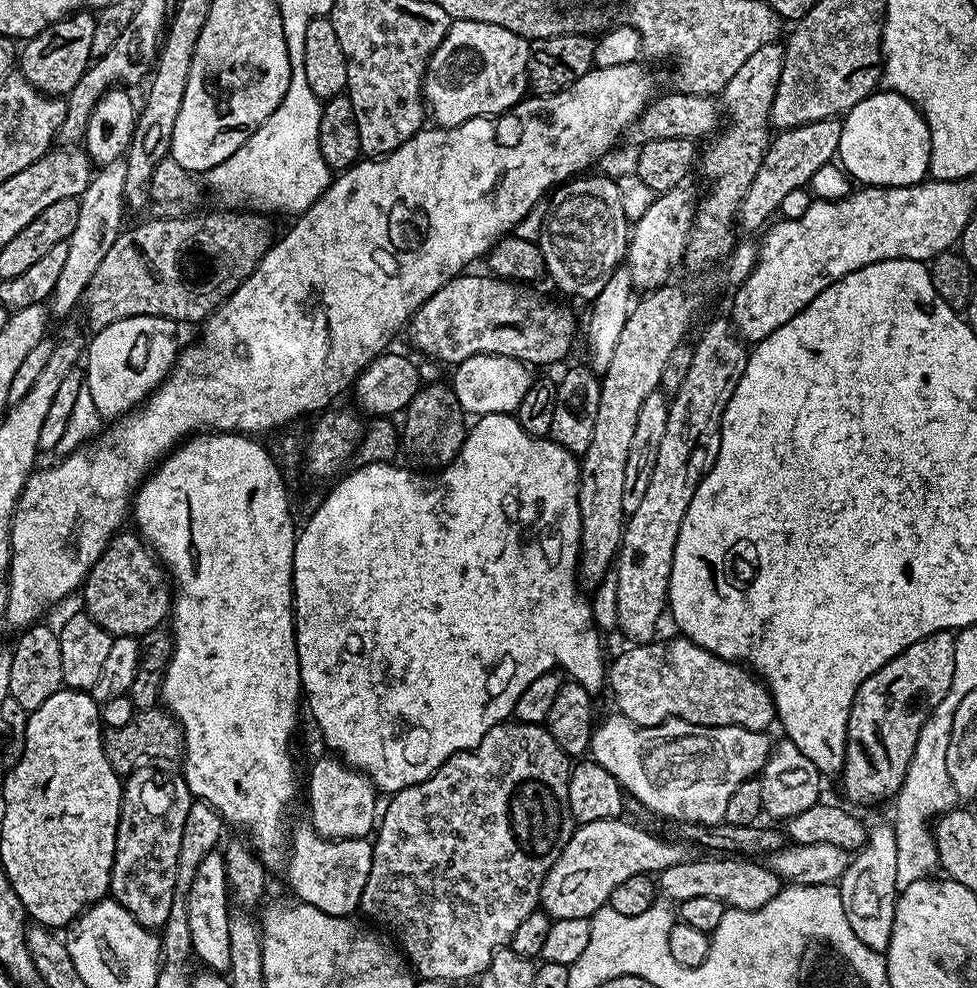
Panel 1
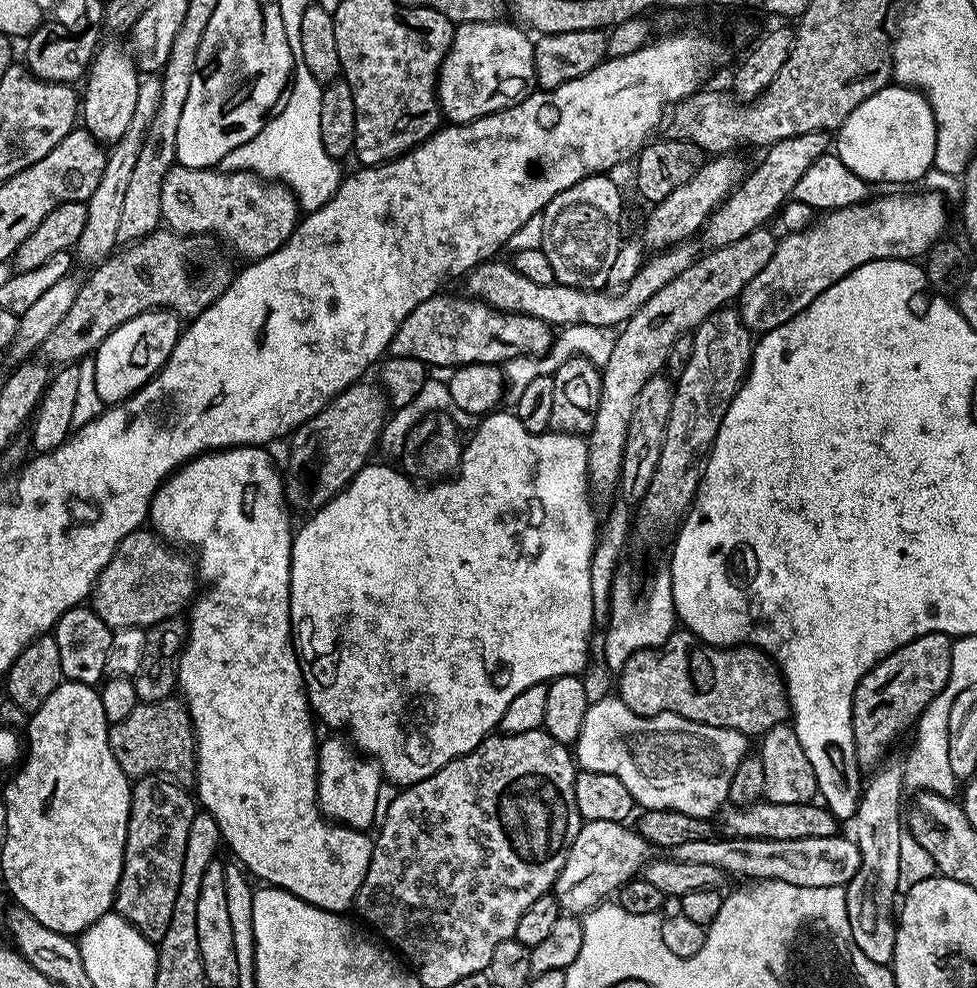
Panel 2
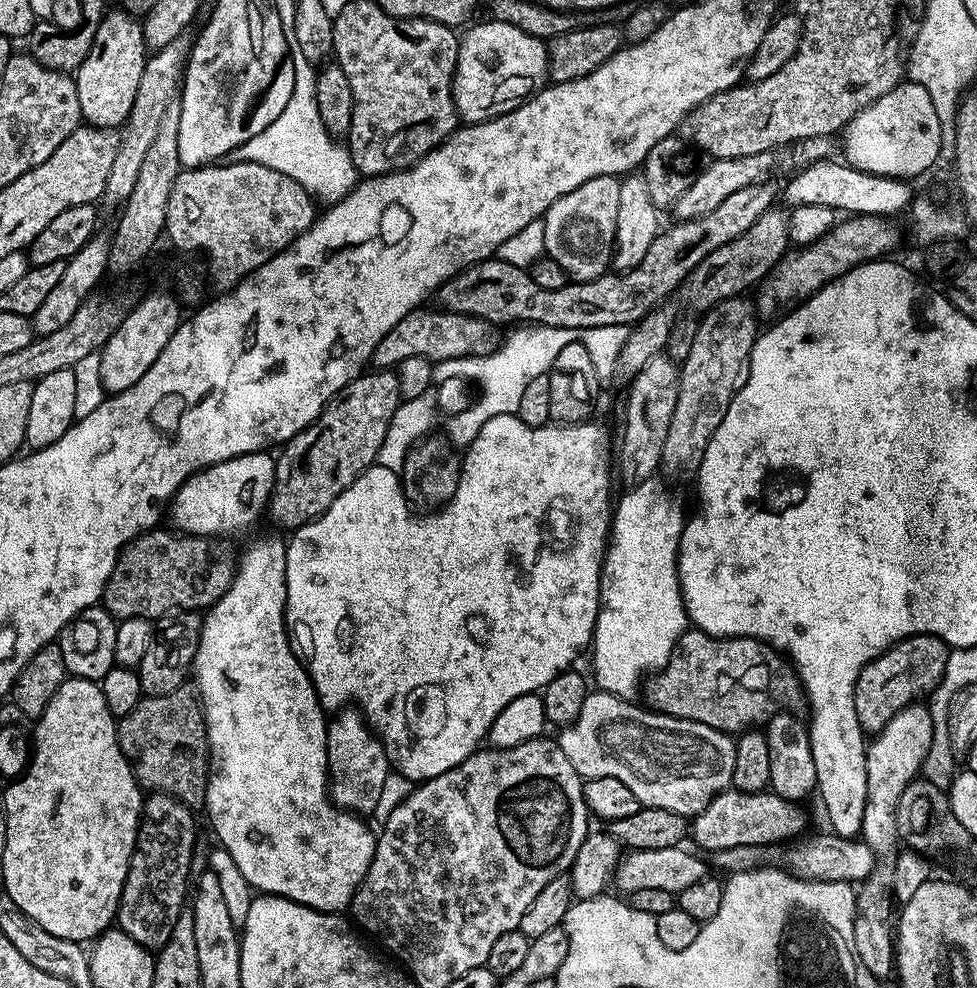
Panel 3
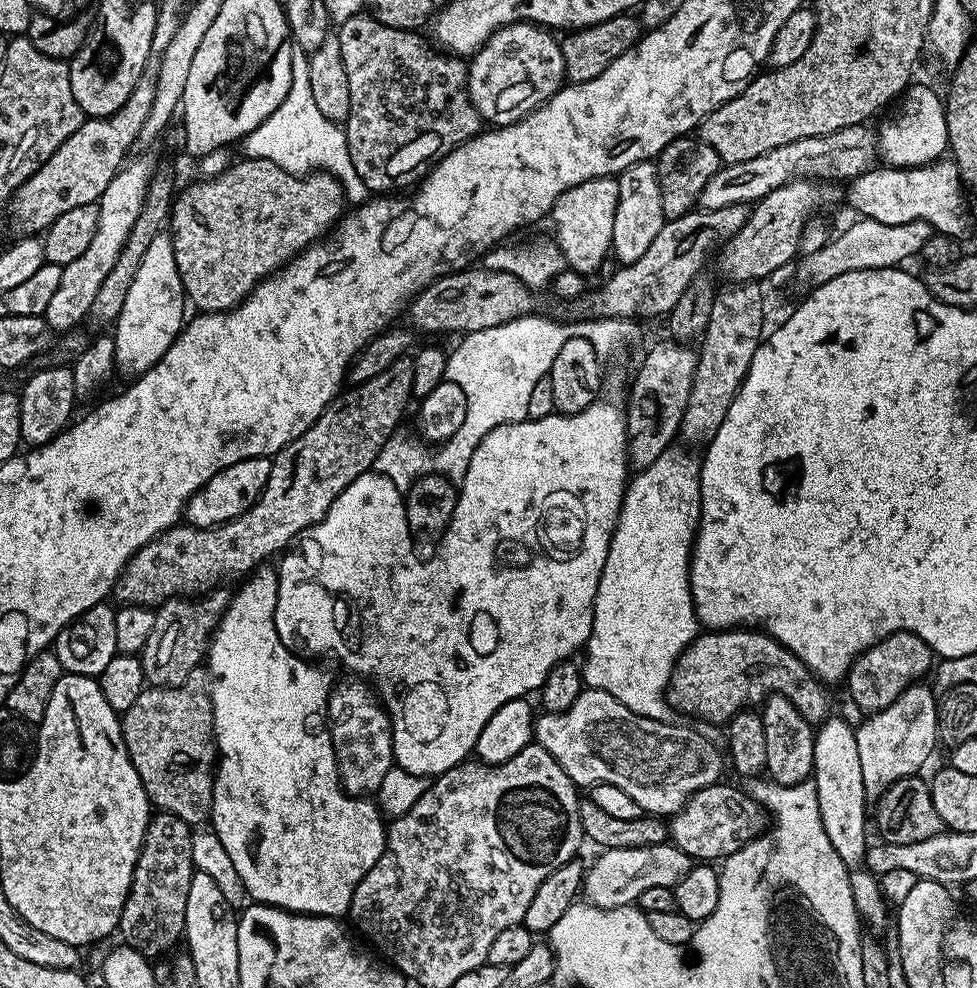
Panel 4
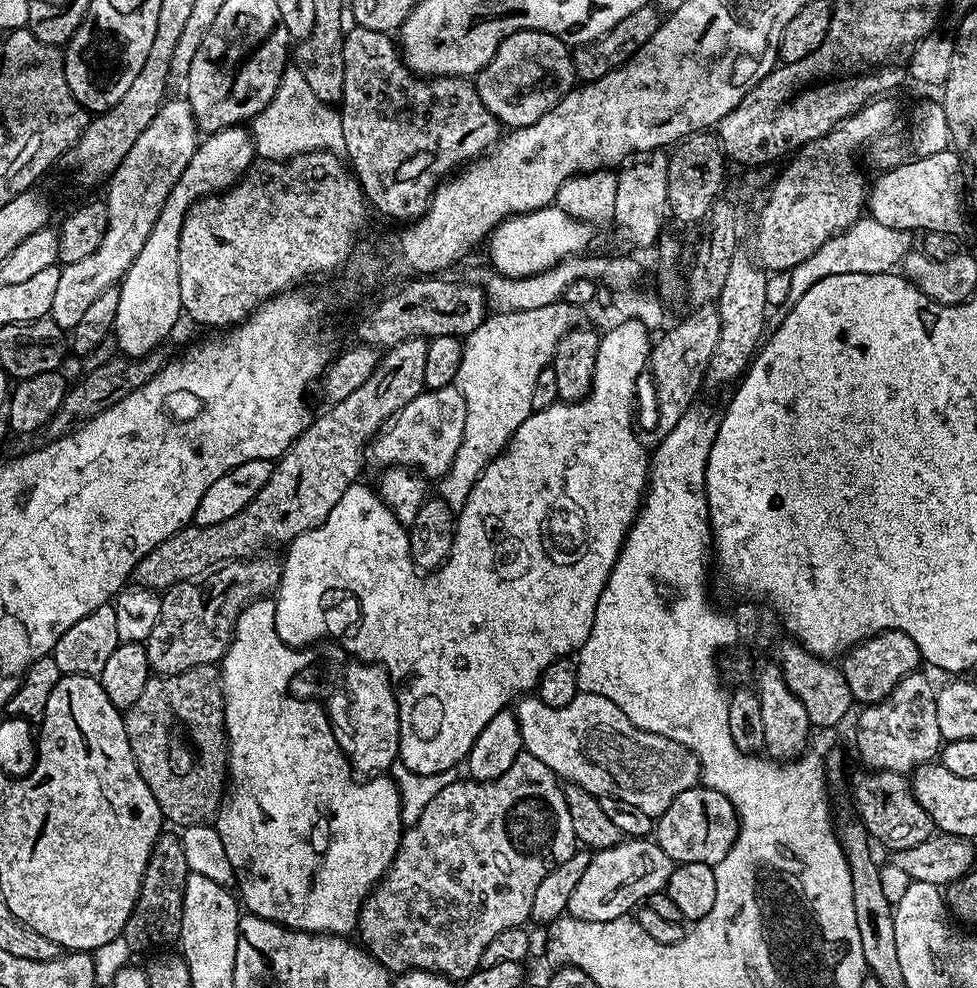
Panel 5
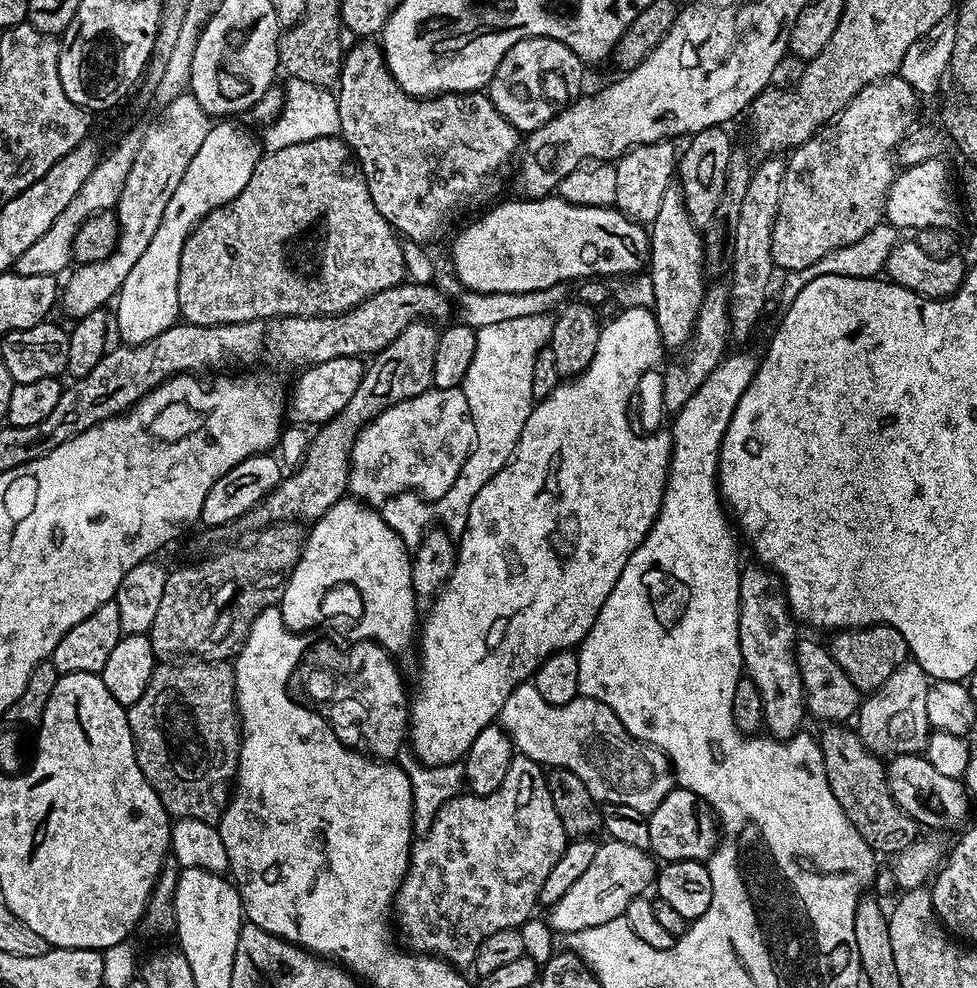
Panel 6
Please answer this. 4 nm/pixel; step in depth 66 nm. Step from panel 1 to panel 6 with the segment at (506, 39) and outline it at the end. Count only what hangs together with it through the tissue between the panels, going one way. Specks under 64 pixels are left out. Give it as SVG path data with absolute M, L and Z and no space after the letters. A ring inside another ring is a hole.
M525 36L505 47L502 62L498 62L486 94L517 132L527 134L550 122L561 108L581 95L584 71L584 61L577 58L570 46L545 36Z

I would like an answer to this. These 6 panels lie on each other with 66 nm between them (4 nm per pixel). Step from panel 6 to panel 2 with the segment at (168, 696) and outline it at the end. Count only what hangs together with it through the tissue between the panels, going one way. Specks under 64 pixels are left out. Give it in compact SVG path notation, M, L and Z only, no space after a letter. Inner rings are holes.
M169 698L153 704L137 702L127 718L109 727L108 737L118 766L122 766L130 778L155 777L157 774L180 778L178 776L191 777L195 773L196 731L192 729L192 716L183 699Z

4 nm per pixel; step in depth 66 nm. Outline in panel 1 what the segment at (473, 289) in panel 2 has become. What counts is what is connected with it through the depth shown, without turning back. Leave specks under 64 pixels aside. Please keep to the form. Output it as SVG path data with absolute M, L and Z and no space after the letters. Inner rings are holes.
M833 118L777 131L771 137L768 153L762 158L762 166L758 166L758 174L754 174L754 182L750 182L744 200L740 204L739 227L741 224L746 231L759 233L773 219L772 211L791 192L798 191L802 186L803 188L808 186L816 170L833 163L840 151L842 128L843 123Z

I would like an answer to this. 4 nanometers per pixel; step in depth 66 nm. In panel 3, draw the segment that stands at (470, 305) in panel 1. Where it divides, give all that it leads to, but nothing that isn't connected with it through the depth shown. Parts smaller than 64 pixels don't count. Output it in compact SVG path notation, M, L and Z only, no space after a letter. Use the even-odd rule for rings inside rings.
M443 310L424 311L406 314L406 318L402 318L402 322L398 322L398 326L394 326L394 330L390 330L382 342L378 342L370 361L373 369L392 370L406 362L406 358L426 358L435 362L463 356L484 356L487 352L496 351L501 342L501 333L496 333L499 332L497 325L489 320Z

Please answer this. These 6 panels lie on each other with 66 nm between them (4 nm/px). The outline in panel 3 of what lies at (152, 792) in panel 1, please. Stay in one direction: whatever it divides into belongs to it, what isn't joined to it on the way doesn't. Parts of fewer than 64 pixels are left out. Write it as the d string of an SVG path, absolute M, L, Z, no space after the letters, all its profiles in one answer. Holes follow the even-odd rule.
M151 793L142 806L142 819L139 834L136 836L136 849L132 852L131 866L127 868L126 882L123 883L122 898L116 911L116 924L119 931L126 933L139 945L151 952L157 952L166 944L174 924L186 906L190 890L188 876L192 874L192 856L196 851L195 816L191 809L185 807L176 797L167 793Z

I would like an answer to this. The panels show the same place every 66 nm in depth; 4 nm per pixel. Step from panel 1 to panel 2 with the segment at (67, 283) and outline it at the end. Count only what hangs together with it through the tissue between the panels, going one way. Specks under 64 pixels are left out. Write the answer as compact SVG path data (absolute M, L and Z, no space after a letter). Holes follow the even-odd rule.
M148 74L141 79L138 86L138 99L134 102L134 115L130 117L130 127L126 134L118 138L118 142L111 145L108 152L106 170L102 170L102 182L94 194L86 201L86 227L82 230L82 238L78 238L74 252L77 257L91 262L99 262L108 259L118 248L118 225L122 215L122 205L126 199L126 189L130 187L130 177L134 171L134 165L138 162L138 154L142 151L142 142L150 122L154 122L154 110L158 110L158 102L162 102L162 86L160 76Z

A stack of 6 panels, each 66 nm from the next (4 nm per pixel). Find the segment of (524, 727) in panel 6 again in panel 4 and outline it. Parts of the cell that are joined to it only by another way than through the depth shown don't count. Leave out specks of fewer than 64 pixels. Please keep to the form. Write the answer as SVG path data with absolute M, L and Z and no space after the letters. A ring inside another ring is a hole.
M585 687L578 698L574 698L574 706L570 706L565 712L544 712L537 715L534 740L556 759L562 770L566 770L573 784L618 786L618 790L626 790L626 794L630 794L630 798L634 798L634 802L638 802L645 813L668 818L679 812L681 806L698 790L721 779L720 756L722 760L721 749L719 752L702 733L672 723L634 714L634 710L622 706L622 702L614 698L614 694Z

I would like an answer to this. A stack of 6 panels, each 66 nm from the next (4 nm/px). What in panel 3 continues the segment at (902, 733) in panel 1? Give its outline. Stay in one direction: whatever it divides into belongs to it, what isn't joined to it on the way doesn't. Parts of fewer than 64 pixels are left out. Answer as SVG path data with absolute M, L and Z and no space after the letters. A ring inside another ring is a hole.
M913 634L870 661L856 679L856 688L852 691L854 710L865 733L880 732L898 710L932 693L940 685L949 651L948 645L936 636Z

